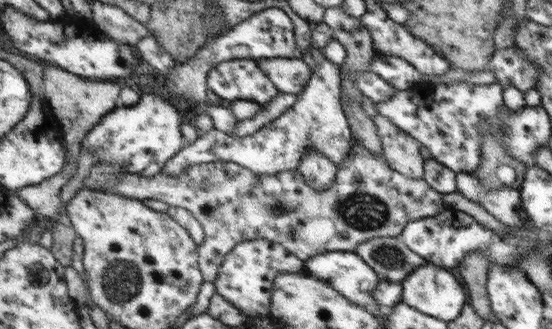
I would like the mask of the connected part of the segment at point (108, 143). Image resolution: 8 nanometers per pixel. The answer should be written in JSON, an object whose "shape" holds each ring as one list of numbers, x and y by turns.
{"shape":[[155,93,142,95,140,101,133,106,125,106,109,113,104,121,101,121,83,140,83,149,89,149,94,153,96,160,103,163,115,163,127,169,129,174,141,174,147,177,155,177,164,171,165,166,187,145,187,140,183,131,183,115,179,111,179,105,173,101,164,99]]}

